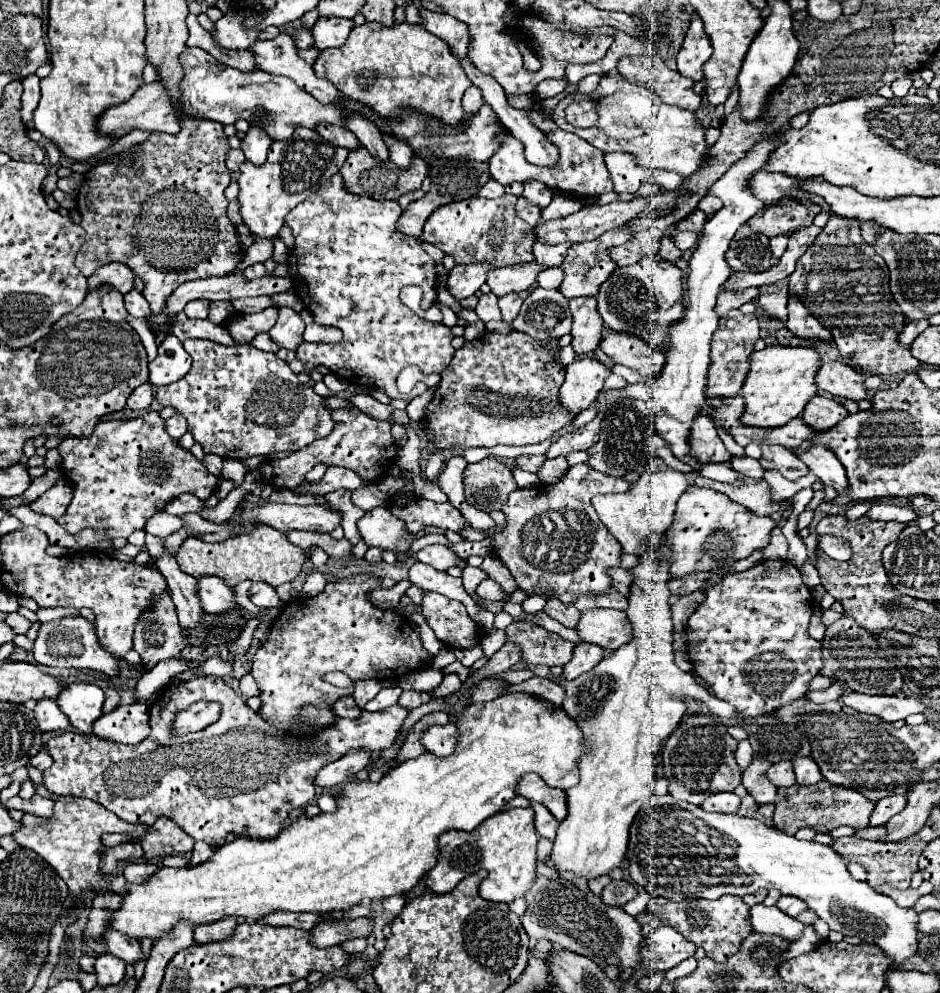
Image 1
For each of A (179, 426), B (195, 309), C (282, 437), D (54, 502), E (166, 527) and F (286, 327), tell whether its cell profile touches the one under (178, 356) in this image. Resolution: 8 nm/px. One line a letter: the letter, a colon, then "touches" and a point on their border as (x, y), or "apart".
A: apart
B: apart
C: touches (189, 368)
D: apart
E: apart
F: apart

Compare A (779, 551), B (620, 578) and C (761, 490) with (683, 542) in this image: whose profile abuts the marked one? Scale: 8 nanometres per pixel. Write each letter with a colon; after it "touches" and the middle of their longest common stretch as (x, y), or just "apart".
A: touches (770, 536)
B: apart
C: touches (732, 500)

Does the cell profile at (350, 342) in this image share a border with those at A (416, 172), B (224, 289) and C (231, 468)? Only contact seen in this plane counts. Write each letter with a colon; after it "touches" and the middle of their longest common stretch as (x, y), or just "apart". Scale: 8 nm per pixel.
A: touches (362, 195)
B: touches (291, 281)
C: apart

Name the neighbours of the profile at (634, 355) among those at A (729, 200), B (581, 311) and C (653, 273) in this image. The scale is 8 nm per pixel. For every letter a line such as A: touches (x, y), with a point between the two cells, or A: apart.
A: touches (661, 368)
B: touches (602, 336)
C: touches (634, 335)

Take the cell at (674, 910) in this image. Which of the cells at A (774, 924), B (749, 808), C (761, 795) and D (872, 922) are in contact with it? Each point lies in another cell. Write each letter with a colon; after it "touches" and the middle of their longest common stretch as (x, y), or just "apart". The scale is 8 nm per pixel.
A: touches (749, 919)
B: apart
C: apart
D: touches (696, 897)

